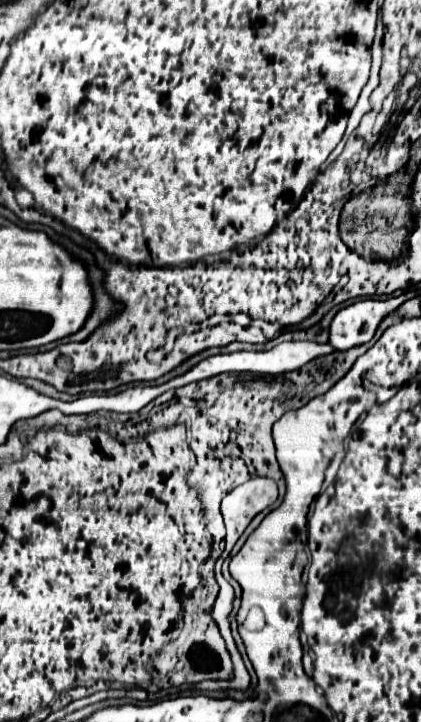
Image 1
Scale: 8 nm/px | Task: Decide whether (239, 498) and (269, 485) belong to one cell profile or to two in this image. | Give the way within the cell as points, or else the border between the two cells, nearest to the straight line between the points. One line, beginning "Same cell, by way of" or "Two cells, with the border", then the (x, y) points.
Same cell, by way of (254, 484)

